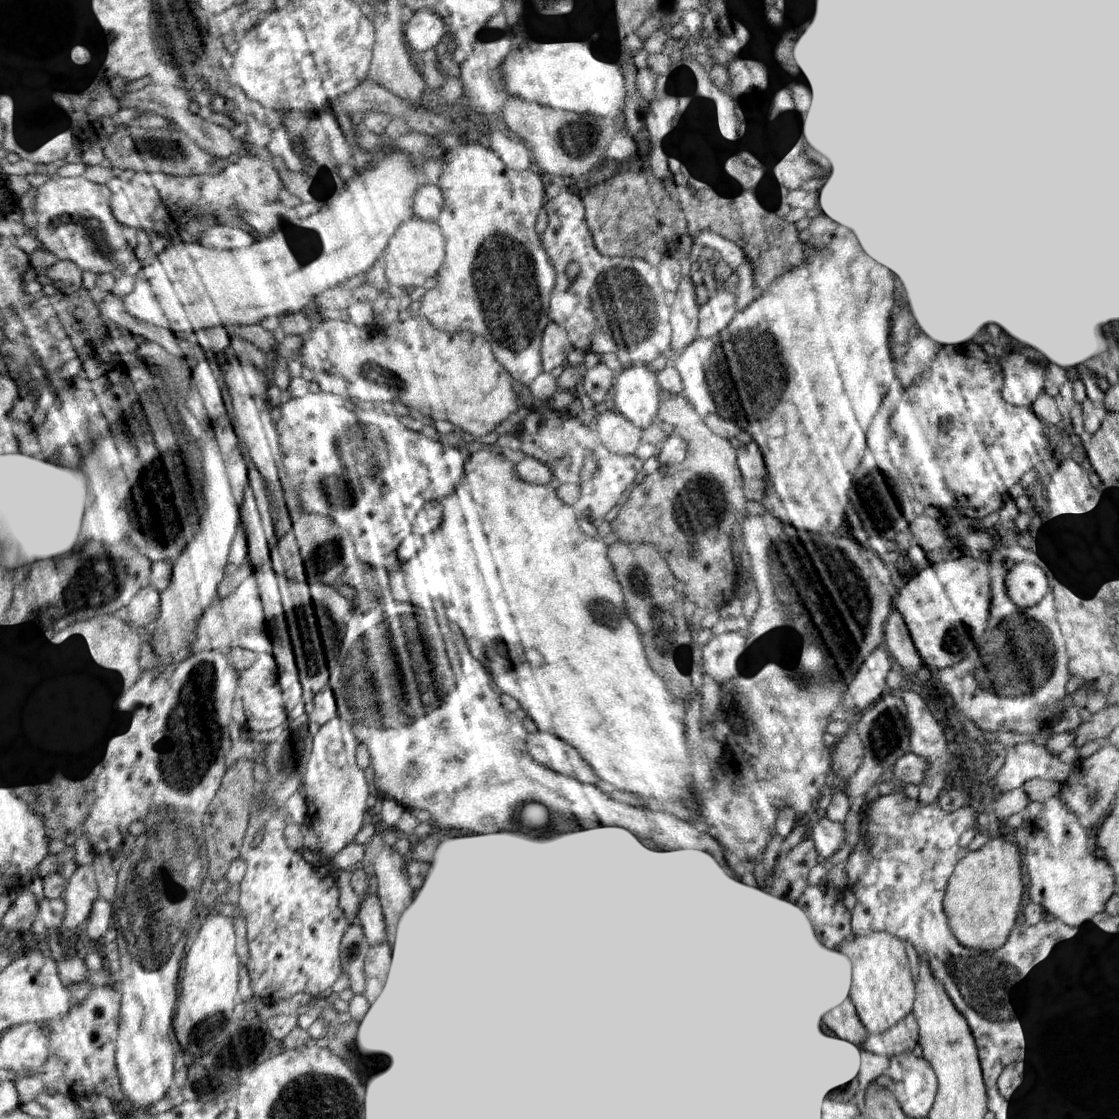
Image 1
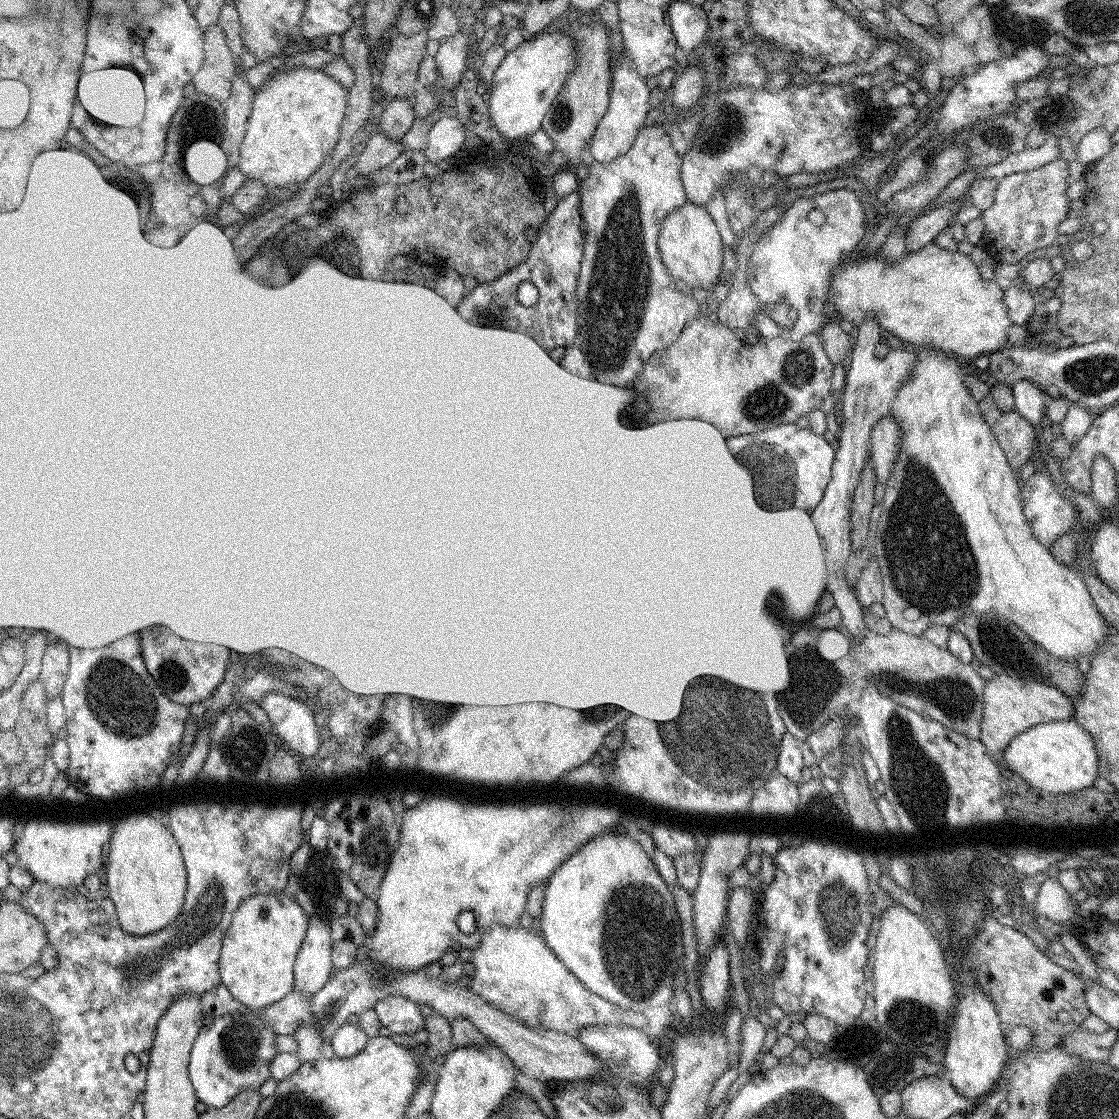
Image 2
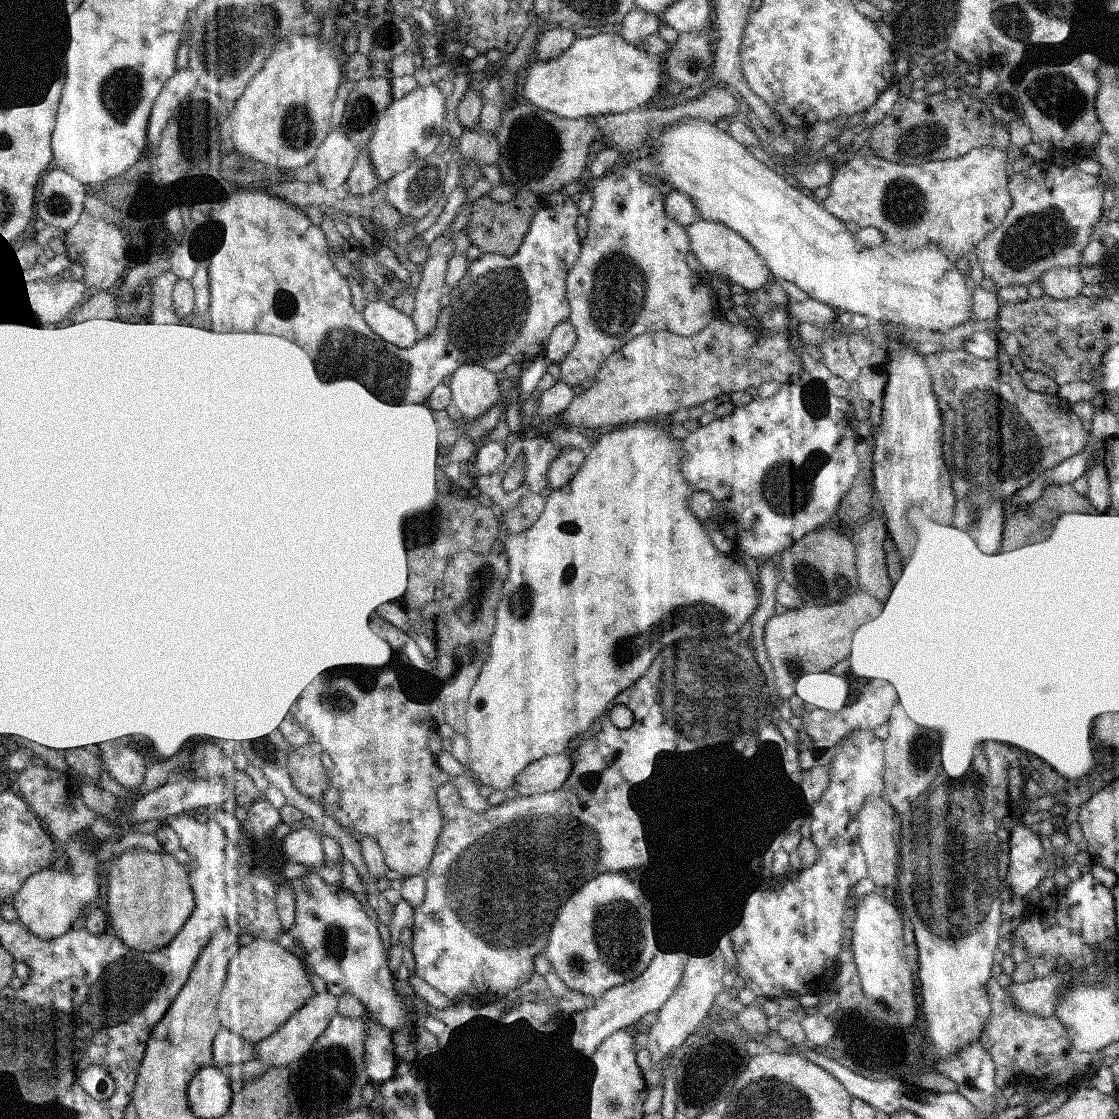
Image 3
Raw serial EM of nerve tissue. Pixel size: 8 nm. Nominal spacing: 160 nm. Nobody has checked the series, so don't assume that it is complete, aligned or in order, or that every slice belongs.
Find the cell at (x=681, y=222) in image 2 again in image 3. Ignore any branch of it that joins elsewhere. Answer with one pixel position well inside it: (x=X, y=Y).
(x=719, y=249)

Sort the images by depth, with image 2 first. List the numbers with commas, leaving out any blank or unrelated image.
2, 1, 3

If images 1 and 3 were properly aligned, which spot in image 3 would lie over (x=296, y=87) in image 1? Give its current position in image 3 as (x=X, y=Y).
(x=816, y=76)

